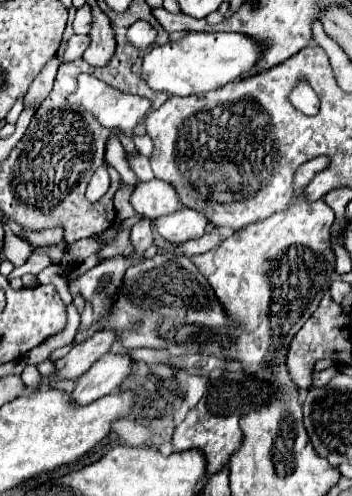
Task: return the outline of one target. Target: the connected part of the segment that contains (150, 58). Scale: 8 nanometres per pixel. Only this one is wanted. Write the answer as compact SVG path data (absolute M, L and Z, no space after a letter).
M189 33L179 41L155 45L143 57L141 75L143 81L157 93L187 97L215 91L239 77L245 77L255 67L261 53L263 47L241 33Z

